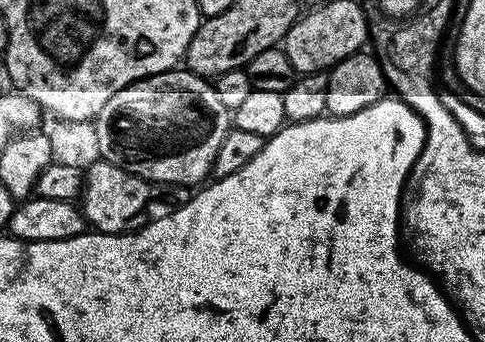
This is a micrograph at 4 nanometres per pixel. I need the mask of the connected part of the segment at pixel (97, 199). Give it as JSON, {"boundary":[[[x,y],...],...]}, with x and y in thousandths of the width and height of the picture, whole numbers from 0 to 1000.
{"boundary":[[[204,468],[173,497],[171,561],[163,579],[163,608],[175,643],[204,681],[270,681],[293,670],[313,646],[344,640],[369,605],[390,591],[394,553],[388,541],[330,541],[270,512],[254,488]]]}

